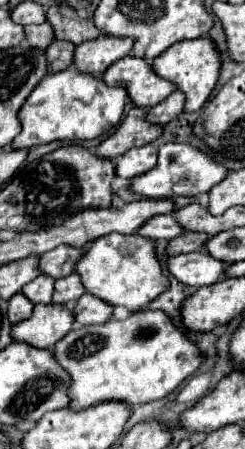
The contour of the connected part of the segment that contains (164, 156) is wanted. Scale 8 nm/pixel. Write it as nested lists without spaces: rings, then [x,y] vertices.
[[[166,143],[160,147],[158,151],[158,165],[132,179],[132,191],[136,195],[144,195],[144,197],[160,197],[160,199],[170,199],[170,197],[196,197],[200,193],[210,191],[216,183],[220,183],[224,179],[224,175],[228,173],[226,165],[214,161],[208,153],[200,151],[198,147],[186,145],[186,143]]]

